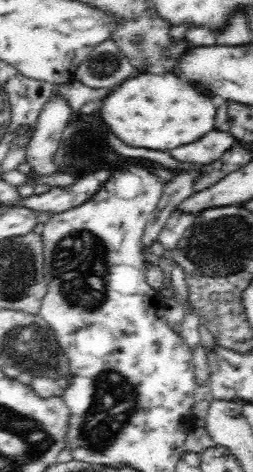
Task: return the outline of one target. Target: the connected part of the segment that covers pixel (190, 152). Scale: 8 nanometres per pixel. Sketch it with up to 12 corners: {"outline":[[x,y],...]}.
{"outline":[[213,130],[189,146],[171,150],[181,162],[207,164],[235,143]]}

